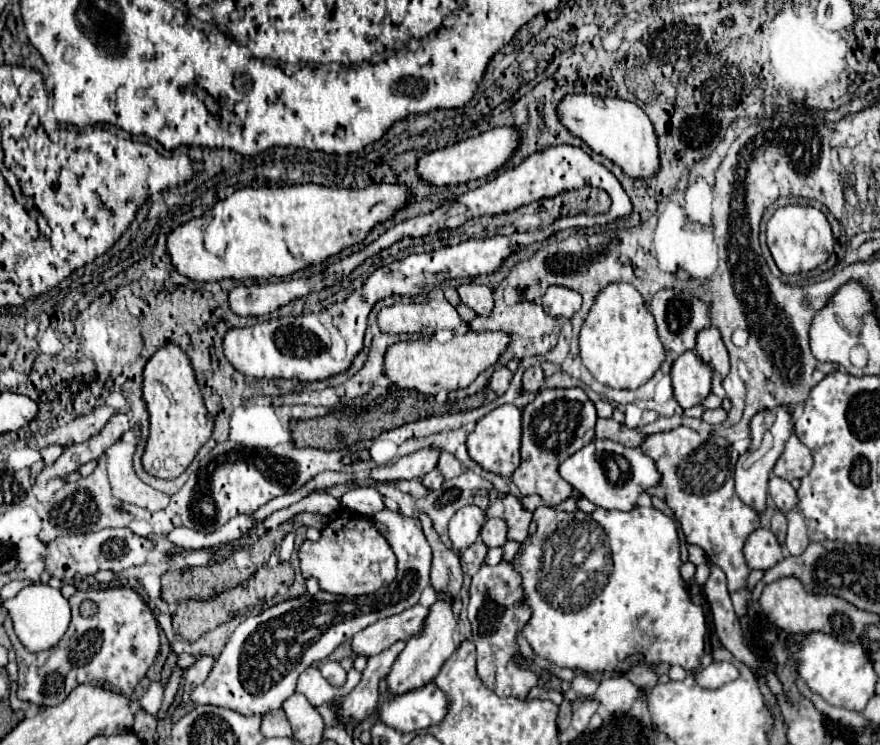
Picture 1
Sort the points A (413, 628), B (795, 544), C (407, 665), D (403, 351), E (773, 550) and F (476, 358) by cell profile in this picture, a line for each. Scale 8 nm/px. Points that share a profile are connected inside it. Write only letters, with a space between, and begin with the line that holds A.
A
B
C
D F
E

